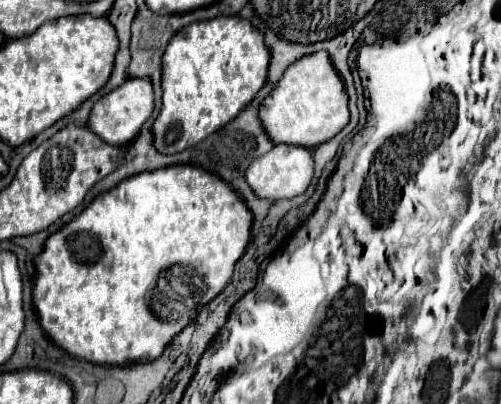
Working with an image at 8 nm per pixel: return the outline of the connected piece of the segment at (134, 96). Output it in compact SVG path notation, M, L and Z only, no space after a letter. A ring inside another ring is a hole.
M129 77L125 81L125 85L117 87L113 93L101 97L93 105L93 111L89 117L89 129L95 131L99 137L103 137L103 141L107 141L109 145L111 143L113 145L127 145L129 141L133 141L137 137L143 123L151 117L153 103L155 103L155 95L153 95L151 81L145 77Z

